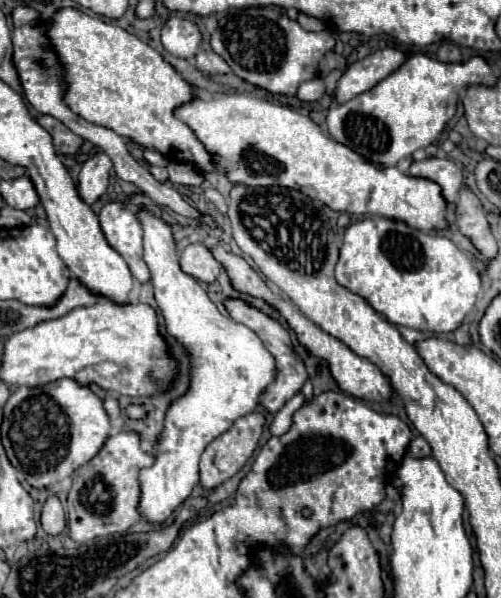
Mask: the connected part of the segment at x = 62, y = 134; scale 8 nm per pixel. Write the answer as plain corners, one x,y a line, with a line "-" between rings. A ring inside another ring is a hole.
43,115
43,117
37,119
37,121
51,133
53,145
55,145
61,153
69,155
69,153
77,153
77,151
79,151
83,139
81,139
79,135
75,135
73,131
69,131
61,121
57,121
55,117
49,117
49,115

